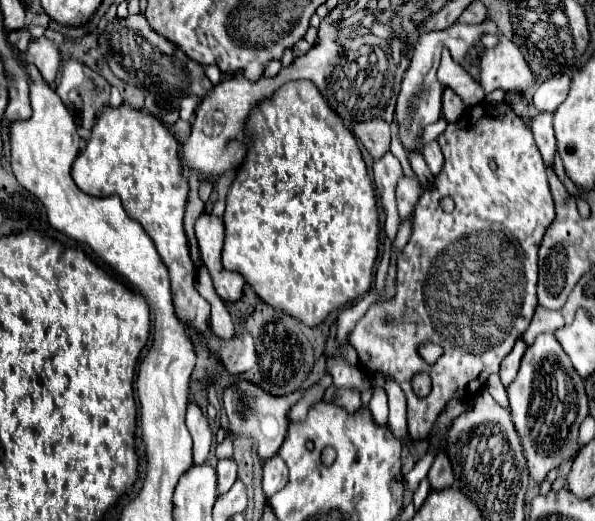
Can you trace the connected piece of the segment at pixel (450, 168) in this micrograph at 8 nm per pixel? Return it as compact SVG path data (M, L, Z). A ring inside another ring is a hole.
M481 102L467 108L467 114L449 124L437 142L445 162L435 178L435 186L427 188L415 206L411 238L397 258L395 298L373 304L357 322L349 338L349 344L357 350L361 368L367 374L389 374L403 388L407 396L407 428L415 440L421 440L431 430L445 404L457 398L457 392L459 400L469 398L471 386L475 394L479 386L487 382L489 374L499 370L501 360L509 354L515 340L527 330L537 308L537 252L545 230L555 218L545 164L533 132L507 102ZM477 110L483 110L483 114L477 116ZM489 160L497 162L495 170L489 168ZM443 196L453 196L453 212L441 210L439 202ZM385 318L393 318L393 322L401 322L401 326L385 326ZM425 340L443 348L443 354L435 364L425 364L417 354L417 344ZM419 370L427 372L433 380L433 388L425 398L417 398L411 390L411 376Z

